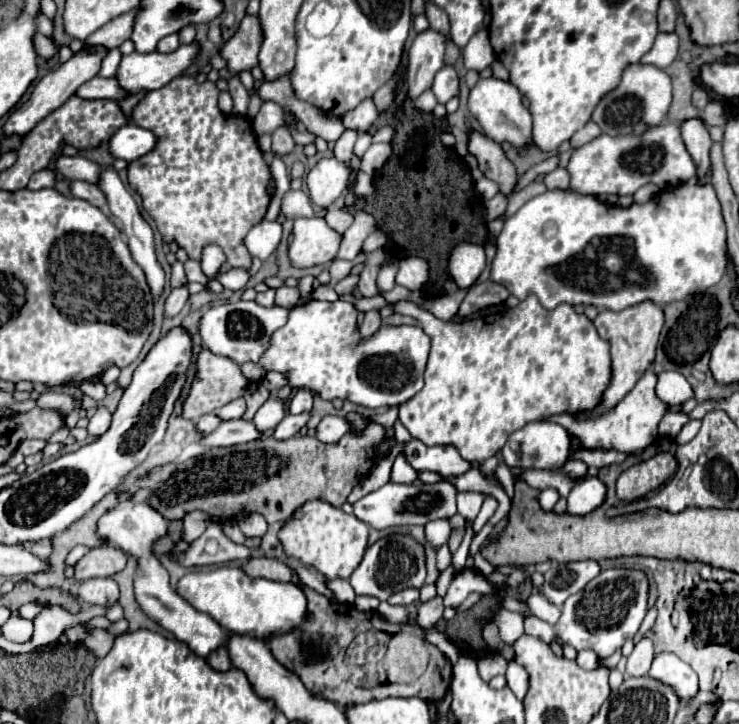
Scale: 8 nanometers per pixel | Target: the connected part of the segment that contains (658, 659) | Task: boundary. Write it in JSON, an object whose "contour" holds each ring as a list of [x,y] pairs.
{"contour":[[[661,652],[655,656],[649,676],[673,686],[677,694],[685,694],[685,700],[691,698],[691,694],[697,694],[697,674],[689,664],[671,652]]]}

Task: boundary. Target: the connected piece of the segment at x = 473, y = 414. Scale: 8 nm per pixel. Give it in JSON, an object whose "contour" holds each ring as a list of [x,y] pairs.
{"contour":[[[529,296],[505,312],[483,318],[467,318],[463,322],[443,322],[407,300],[399,300],[391,304],[391,308],[397,314],[417,318],[425,334],[431,336],[425,386],[399,408],[399,420],[413,438],[419,438],[427,446],[451,444],[465,460],[477,464],[485,462],[503,448],[515,430],[523,428],[527,422],[543,420],[551,414],[575,414],[593,408],[599,404],[603,390],[609,386],[609,344],[599,338],[593,322],[583,314],[577,314],[571,304],[545,310],[535,296]]]}

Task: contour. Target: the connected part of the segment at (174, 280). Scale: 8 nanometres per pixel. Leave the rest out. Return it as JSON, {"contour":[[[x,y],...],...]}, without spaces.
{"contour":[[[175,262],[173,264],[173,270],[171,270],[171,286],[181,286],[181,284],[187,284],[187,278],[185,278],[185,272],[183,272],[183,262]]]}

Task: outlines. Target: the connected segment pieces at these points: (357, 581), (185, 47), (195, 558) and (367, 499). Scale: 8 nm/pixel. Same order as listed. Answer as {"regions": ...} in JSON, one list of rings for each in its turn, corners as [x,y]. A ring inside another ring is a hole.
{"regions":[[[[397,534],[393,538],[381,538],[365,550],[363,562],[355,568],[349,582],[355,594],[375,596],[379,600],[387,600],[391,594],[405,588],[421,588],[425,584],[427,568],[425,568],[425,546],[417,542],[409,534]],[[399,538],[399,540],[397,540]]],[[[199,42],[181,44],[177,50],[167,54],[157,50],[149,54],[133,52],[123,56],[115,76],[129,94],[135,94],[139,90],[157,90],[193,66],[199,52]]],[[[209,522],[207,530],[197,540],[193,540],[191,548],[183,554],[179,564],[209,566],[209,564],[223,564],[223,562],[233,562],[233,560],[247,560],[259,554],[261,554],[261,548],[239,546],[223,534],[221,524]]],[[[439,480],[435,484],[385,484],[375,492],[369,492],[361,500],[353,504],[353,514],[369,524],[371,528],[383,530],[389,526],[401,526],[401,524],[427,524],[437,518],[451,518],[457,512],[457,494],[459,490],[455,488],[453,482],[449,480]]]]}

